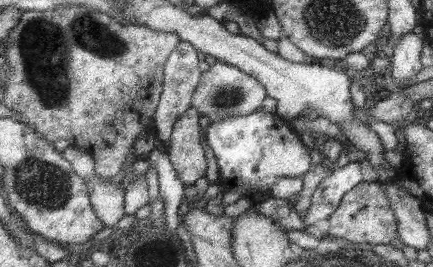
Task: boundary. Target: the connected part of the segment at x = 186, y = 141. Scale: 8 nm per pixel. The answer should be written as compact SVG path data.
M190 109L179 116L172 125L167 153L171 165L181 183L193 184L199 177L207 177L207 149L203 149L203 121L199 121L199 111Z

